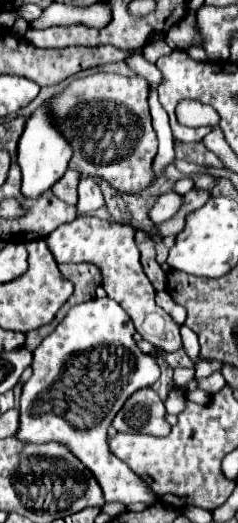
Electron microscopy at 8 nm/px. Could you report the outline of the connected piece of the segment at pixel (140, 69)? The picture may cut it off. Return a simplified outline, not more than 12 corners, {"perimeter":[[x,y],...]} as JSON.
{"perimeter":[[141,54],[123,60],[151,86],[161,82],[161,72]]}

